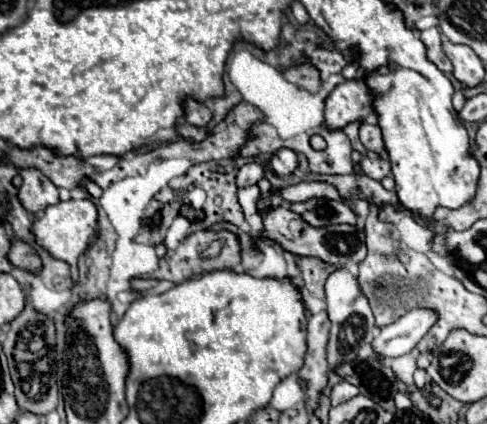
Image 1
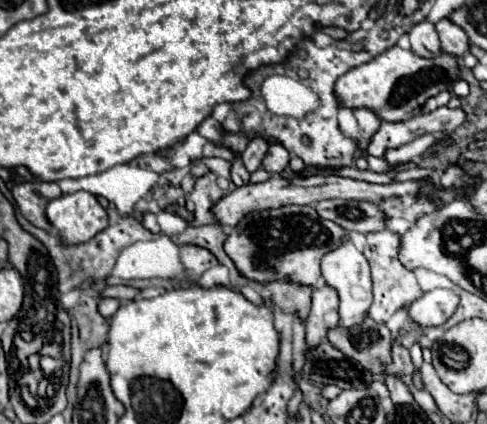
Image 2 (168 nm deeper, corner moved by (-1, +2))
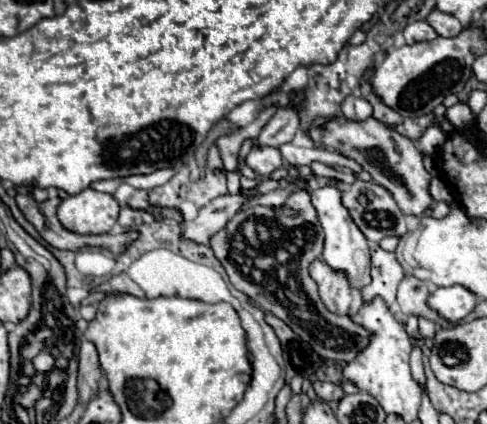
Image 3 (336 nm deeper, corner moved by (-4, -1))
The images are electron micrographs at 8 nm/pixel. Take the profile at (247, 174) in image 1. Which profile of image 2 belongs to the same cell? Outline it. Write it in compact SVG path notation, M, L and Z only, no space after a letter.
M264 136L254 138L246 146L246 150L242 152L242 162L244 162L244 166L246 166L248 172L254 172L254 170L258 170L262 166L262 160L266 156L266 150L268 150L268 144L266 144L266 138Z

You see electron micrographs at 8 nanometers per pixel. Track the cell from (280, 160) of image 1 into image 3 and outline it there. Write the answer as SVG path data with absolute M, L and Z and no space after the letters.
M253 145L253 149L245 157L245 163L259 175L271 175L275 169L283 167L283 157L275 147Z

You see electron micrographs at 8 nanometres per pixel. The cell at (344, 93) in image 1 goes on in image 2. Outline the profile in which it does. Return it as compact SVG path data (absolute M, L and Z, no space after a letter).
M392 46L390 50L382 52L380 56L372 58L368 64L362 64L360 68L352 68L336 82L336 98L340 106L344 108L368 108L374 110L380 120L388 122L402 122L418 114L418 106L442 92L450 90L452 84L460 78L458 60L446 52L442 52L438 58L420 58L410 50L402 50L398 46Z

